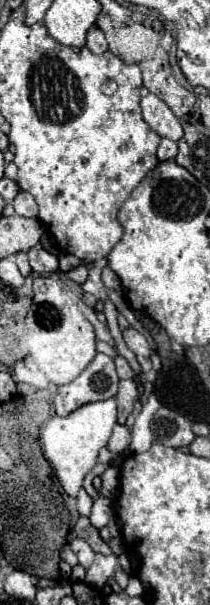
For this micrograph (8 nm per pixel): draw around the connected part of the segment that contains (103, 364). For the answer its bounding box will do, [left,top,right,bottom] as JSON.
[55,353,119,415]

